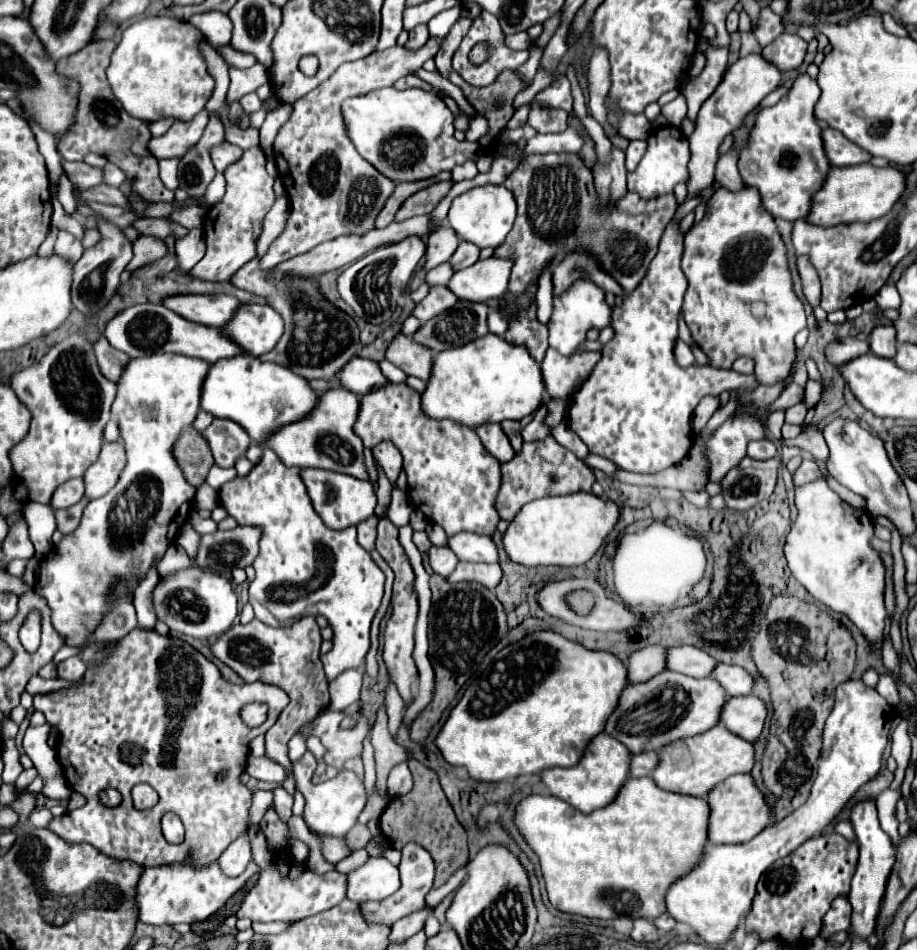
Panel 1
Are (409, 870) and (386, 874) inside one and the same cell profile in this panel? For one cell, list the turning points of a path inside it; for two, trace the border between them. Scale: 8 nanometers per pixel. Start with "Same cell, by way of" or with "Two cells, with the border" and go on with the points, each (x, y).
Two cells, with the border (359, 904), (383, 901), (386, 897), (394, 895), (401, 887), (398, 866)

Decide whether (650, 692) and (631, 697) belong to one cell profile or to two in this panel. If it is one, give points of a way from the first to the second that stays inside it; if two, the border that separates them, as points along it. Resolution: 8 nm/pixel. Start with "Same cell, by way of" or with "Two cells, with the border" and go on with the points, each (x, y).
Same cell, by way of (641, 698)

